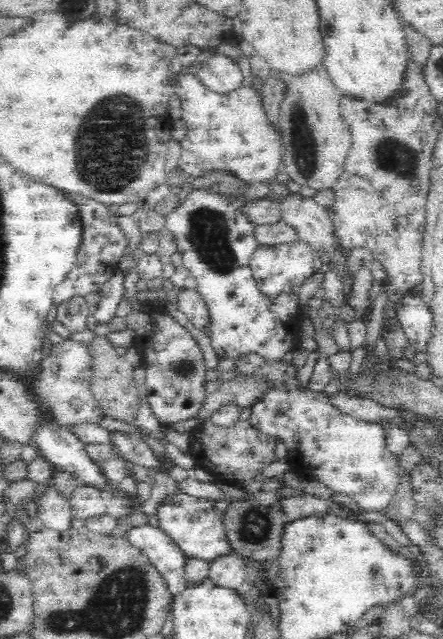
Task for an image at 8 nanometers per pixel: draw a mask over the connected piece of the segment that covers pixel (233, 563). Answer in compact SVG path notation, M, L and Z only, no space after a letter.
M239 554L219 557L211 562L209 578L216 587L232 589L235 592L246 583L246 563Z

